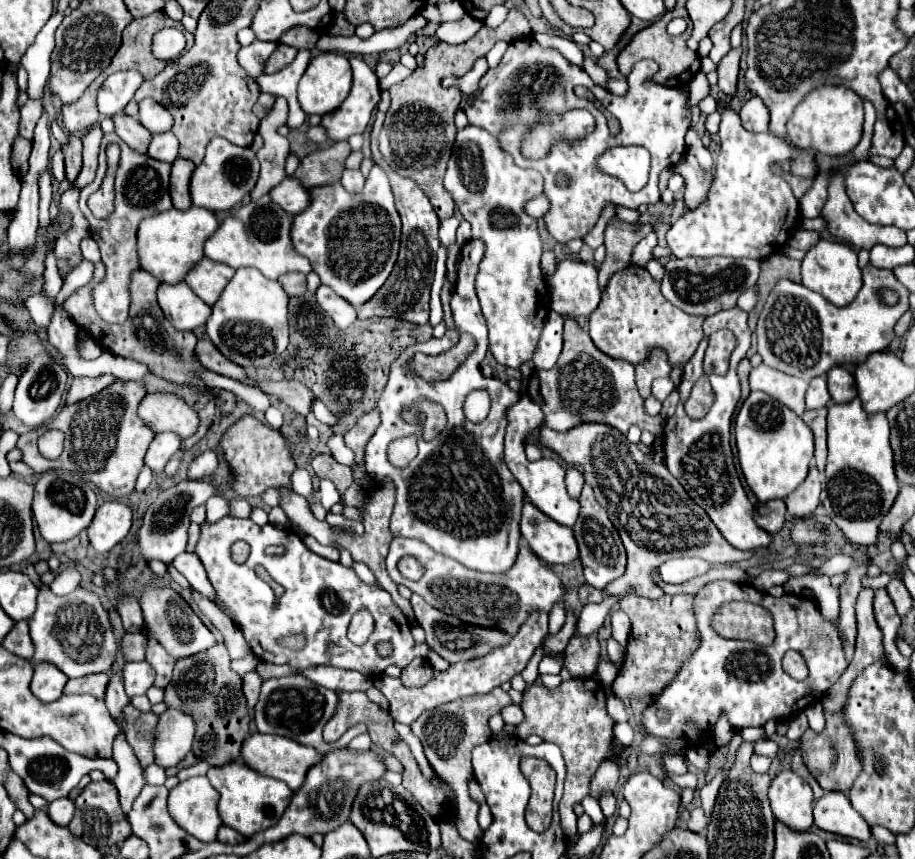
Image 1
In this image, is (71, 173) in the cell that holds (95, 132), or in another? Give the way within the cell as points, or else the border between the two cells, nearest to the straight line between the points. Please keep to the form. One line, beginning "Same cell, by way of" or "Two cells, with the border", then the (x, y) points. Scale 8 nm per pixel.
Two cells, with the border (73, 183), (78, 178), (78, 175), (80, 174), (83, 165), (83, 146), (80, 134)

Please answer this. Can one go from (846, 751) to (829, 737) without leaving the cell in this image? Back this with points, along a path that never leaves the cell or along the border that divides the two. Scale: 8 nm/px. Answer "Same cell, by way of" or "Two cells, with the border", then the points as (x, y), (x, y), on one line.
Same cell, by way of (838, 743)

